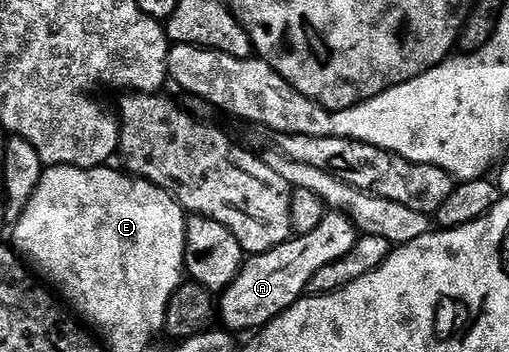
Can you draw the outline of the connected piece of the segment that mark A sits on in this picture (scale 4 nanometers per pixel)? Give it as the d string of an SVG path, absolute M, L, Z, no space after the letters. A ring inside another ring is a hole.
M327 212L319 220L319 228L315 232L307 232L290 237L281 246L271 248L265 254L252 255L242 265L237 278L227 287L219 298L219 316L226 322L230 331L253 330L266 326L273 318L278 318L287 308L291 308L309 289L311 276L323 268L323 264L331 264L356 244L359 231L350 222L346 214Z

